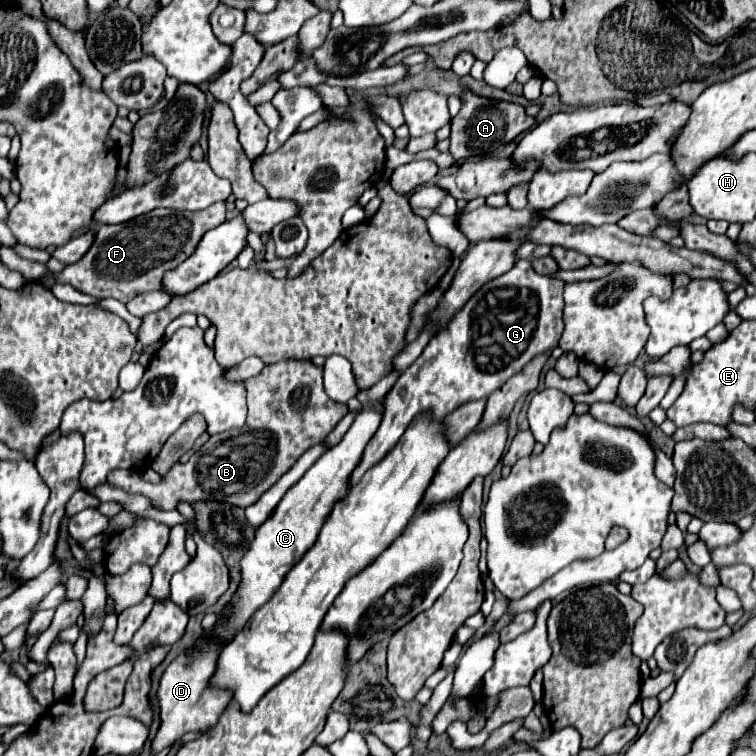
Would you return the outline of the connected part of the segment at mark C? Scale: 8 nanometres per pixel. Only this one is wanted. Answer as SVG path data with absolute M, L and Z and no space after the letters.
M361 409L355 415L355 421L349 427L349 431L345 433L345 437L315 461L315 465L303 475L303 479L299 479L299 483L285 493L285 497L281 499L281 503L277 505L273 515L257 529L255 541L251 543L245 557L241 559L241 585L239 585L237 593L233 595L231 603L225 605L227 611L229 611L229 607L235 607L235 611L231 611L231 619L229 619L229 623L233 627L237 627L237 629L243 627L249 621L249 617L263 603L267 603L267 599L277 591L277 587L285 579L287 571L315 543L315 539L325 523L325 517L333 511L333 505L347 495L349 477L351 477L353 469L359 465L365 445L371 441L371 437L379 429L381 419L383 417L379 411Z

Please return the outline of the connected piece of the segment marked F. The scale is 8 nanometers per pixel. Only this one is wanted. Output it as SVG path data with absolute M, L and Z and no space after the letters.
M215 203L203 211L153 209L151 213L119 225L101 225L87 255L53 275L57 283L69 283L77 291L127 303L139 293L161 291L163 275L183 263L195 251L201 237L225 221L225 203Z

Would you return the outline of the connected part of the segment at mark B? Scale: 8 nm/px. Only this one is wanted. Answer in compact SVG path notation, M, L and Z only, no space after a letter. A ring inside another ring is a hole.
M279 361L275 365L265 365L259 375L245 381L245 389L249 405L247 423L233 433L229 431L227 439L225 433L211 435L185 465L175 463L155 485L123 469L109 473L107 481L127 493L145 495L151 505L161 511L175 509L179 501L195 503L207 499L247 509L259 501L311 445L319 445L347 415L347 405L327 397L323 391L323 369L315 367L311 361ZM231 437L237 443L231 441Z

